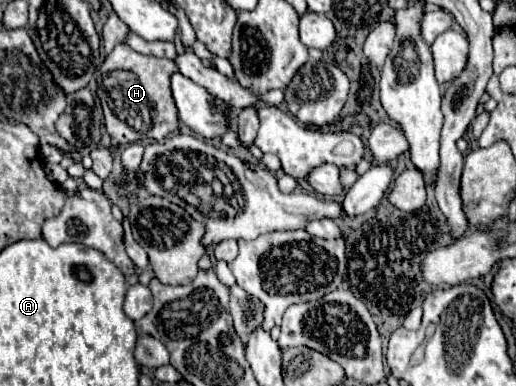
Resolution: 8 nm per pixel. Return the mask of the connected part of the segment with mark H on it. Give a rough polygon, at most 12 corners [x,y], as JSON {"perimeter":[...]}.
{"perimeter":[[119,43],[97,69],[107,133],[161,141],[177,129],[177,65]]}

